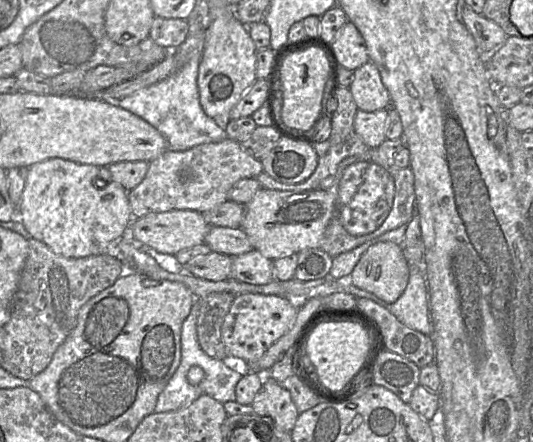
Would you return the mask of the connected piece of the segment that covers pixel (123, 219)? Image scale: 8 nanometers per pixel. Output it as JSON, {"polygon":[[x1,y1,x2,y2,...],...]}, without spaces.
{"polygon":[[52,158,29,167,17,217,32,238,65,258,107,254,109,244,128,232,132,211,128,192,116,183,107,166]]}

